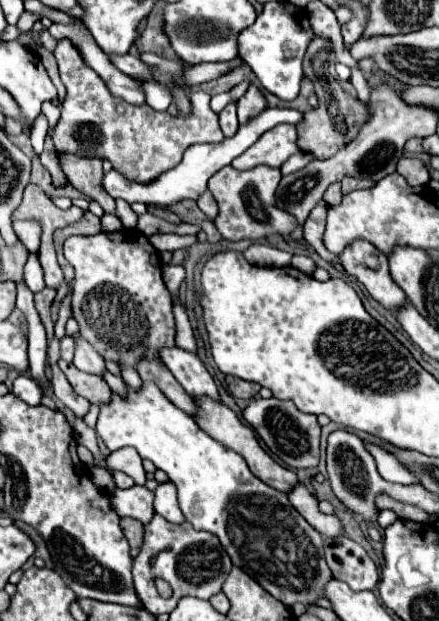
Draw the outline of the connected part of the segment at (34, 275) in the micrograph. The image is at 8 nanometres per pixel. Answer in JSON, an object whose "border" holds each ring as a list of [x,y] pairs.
{"border":[[[33,253],[29,255],[25,269],[23,269],[23,277],[25,277],[27,287],[29,287],[33,293],[37,293],[37,291],[41,291],[41,289],[45,287],[45,283],[43,283],[43,273],[41,273],[41,267],[39,267],[39,263],[37,263],[37,255],[33,255]]]}

